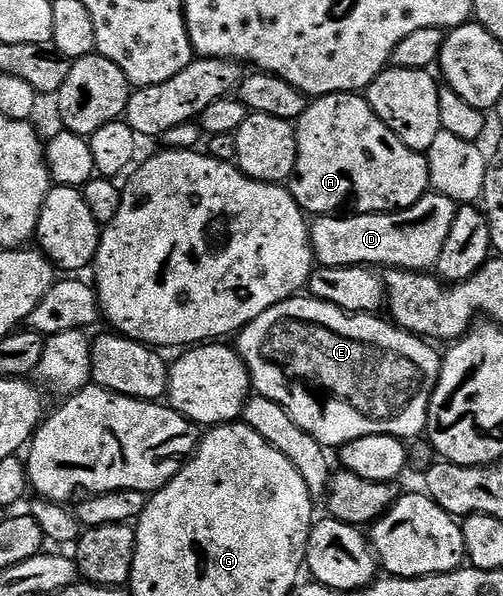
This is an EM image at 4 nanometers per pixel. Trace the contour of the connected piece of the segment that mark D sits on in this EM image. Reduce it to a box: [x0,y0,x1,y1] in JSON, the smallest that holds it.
[309,192,456,271]

